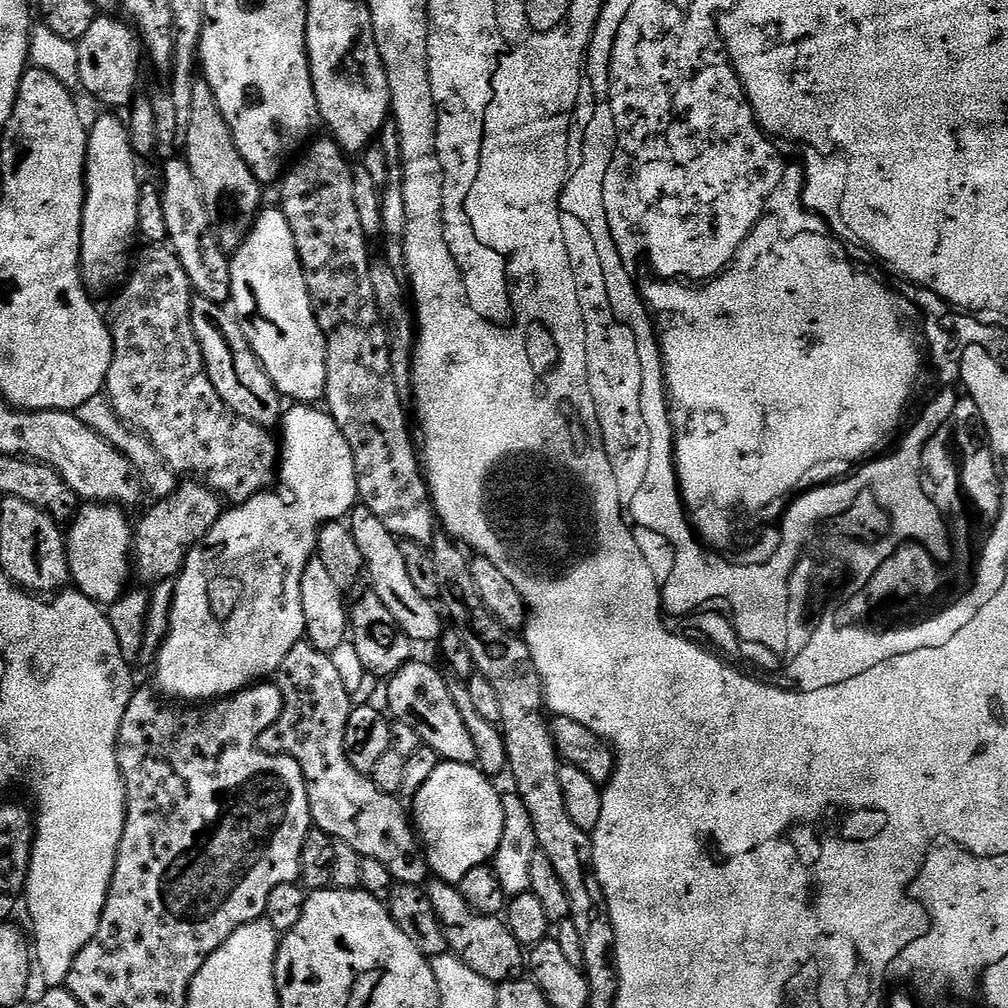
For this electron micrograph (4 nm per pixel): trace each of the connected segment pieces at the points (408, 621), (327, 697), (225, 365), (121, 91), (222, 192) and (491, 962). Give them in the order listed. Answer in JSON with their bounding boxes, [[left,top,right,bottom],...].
[[350,506,442,642],[259,642,430,885],[190,295,282,429],[77,15,146,109],[182,78,262,254],[426,882,526,984]]

